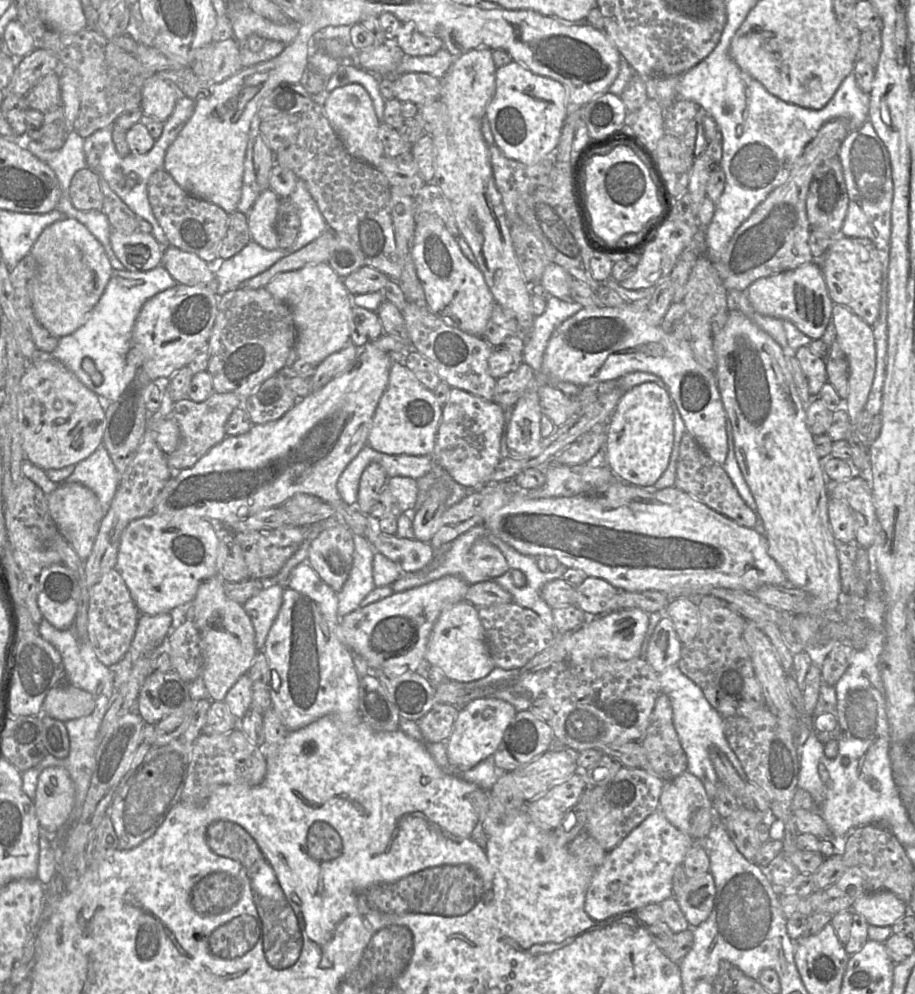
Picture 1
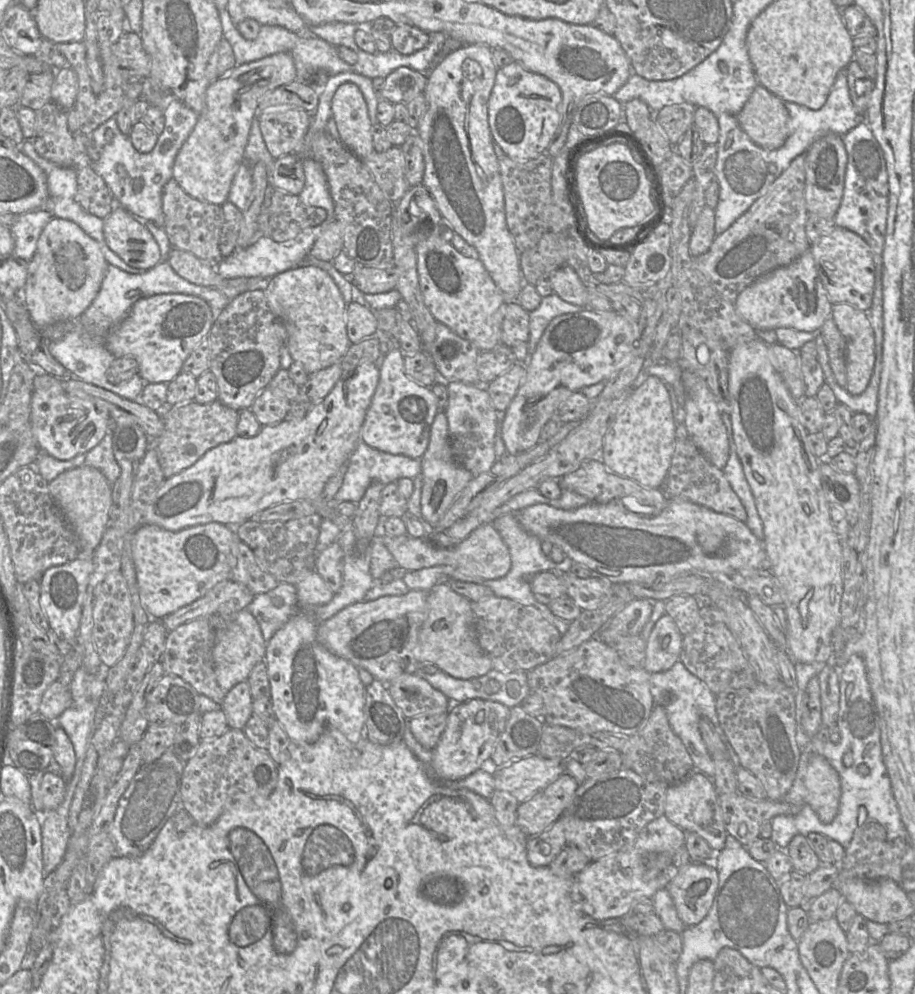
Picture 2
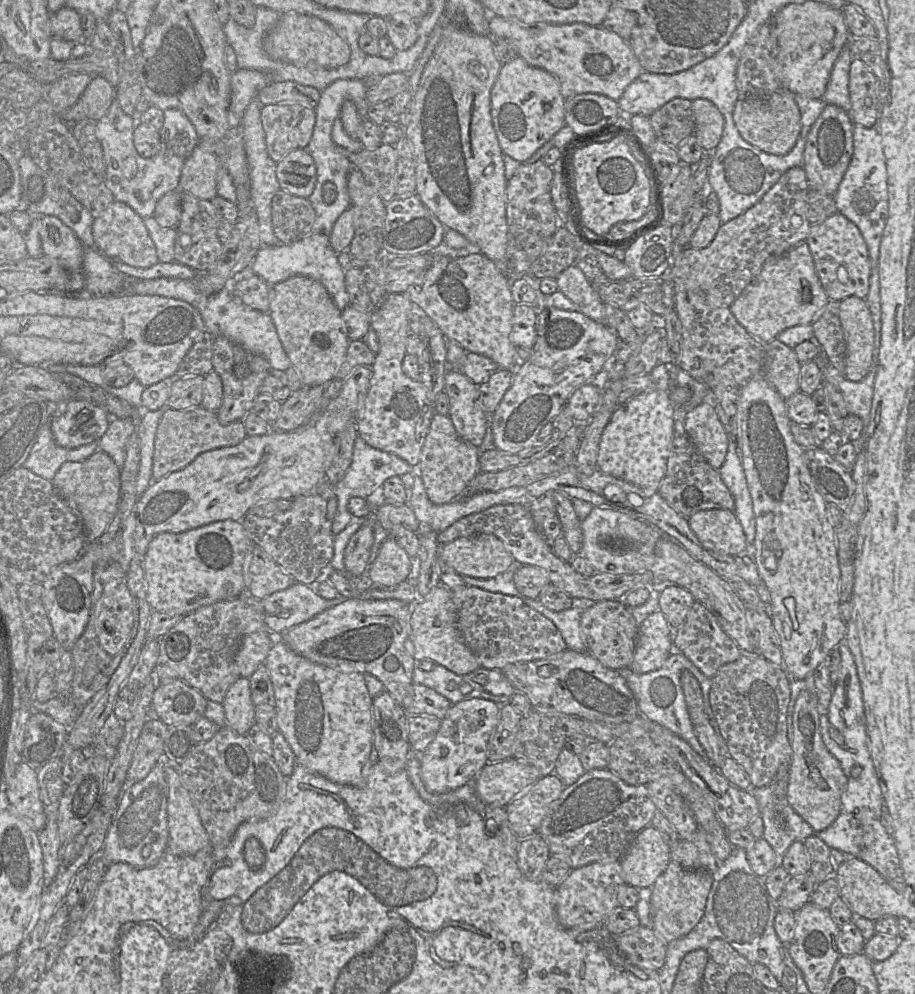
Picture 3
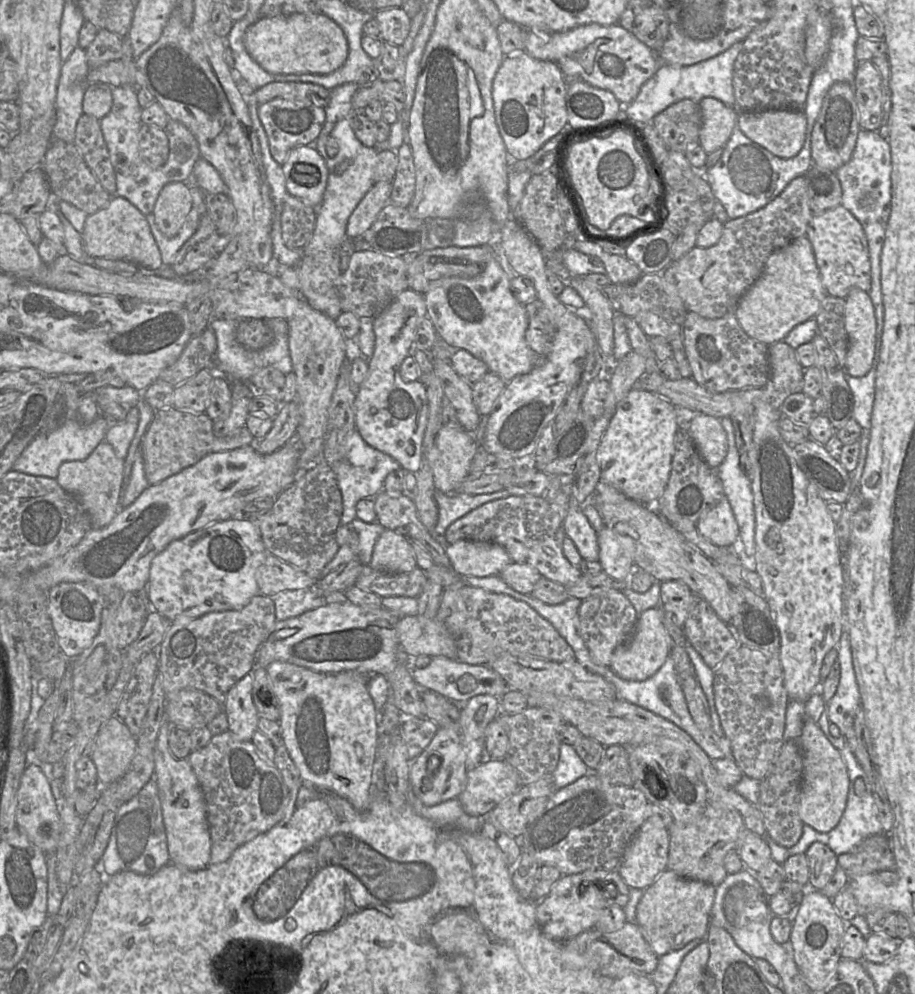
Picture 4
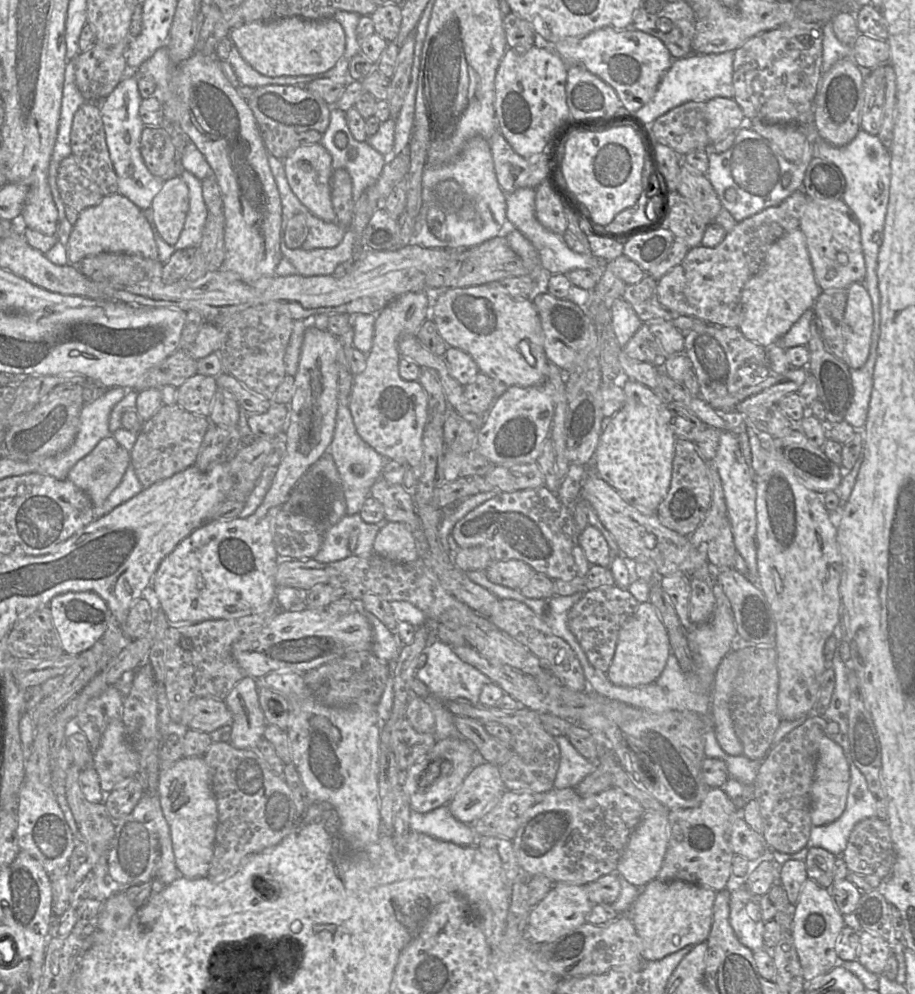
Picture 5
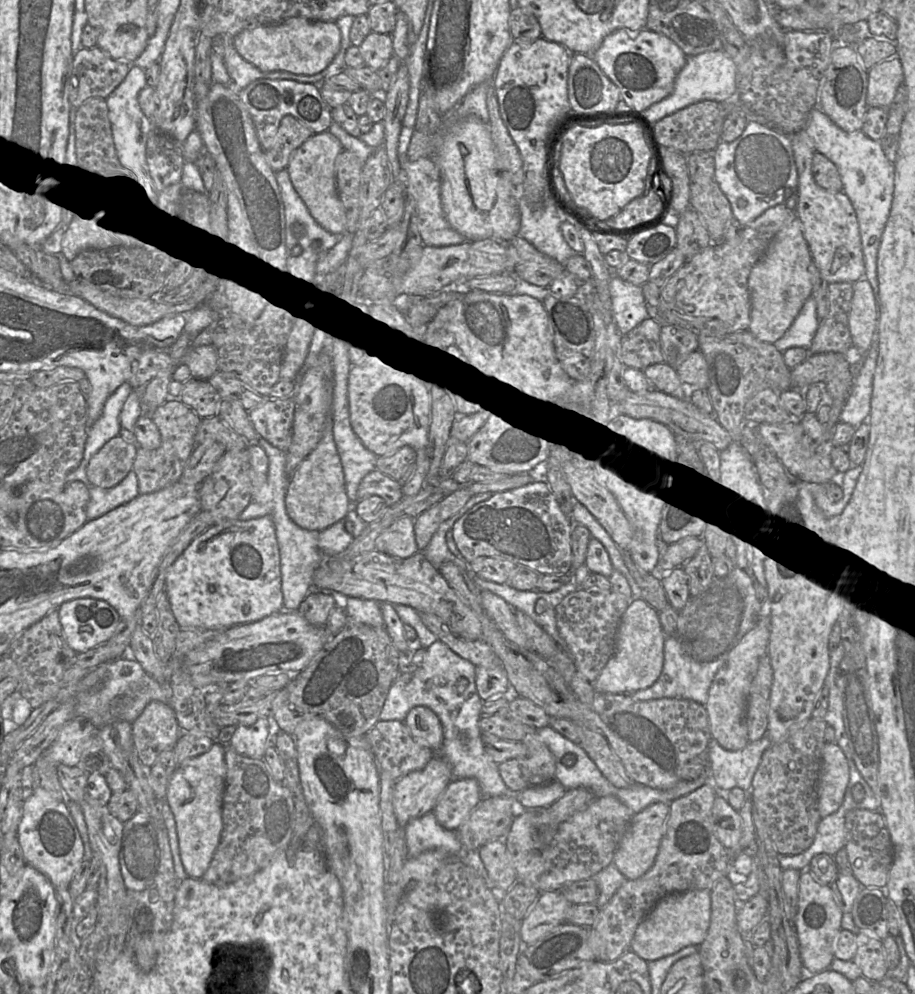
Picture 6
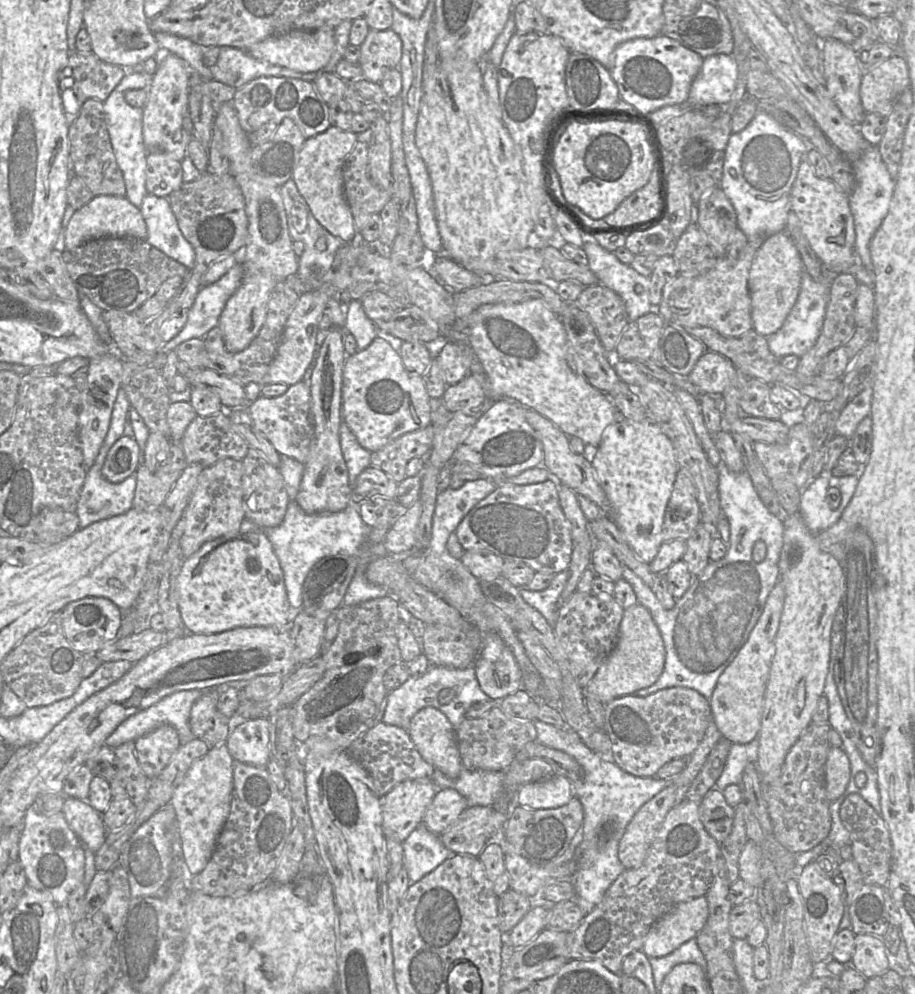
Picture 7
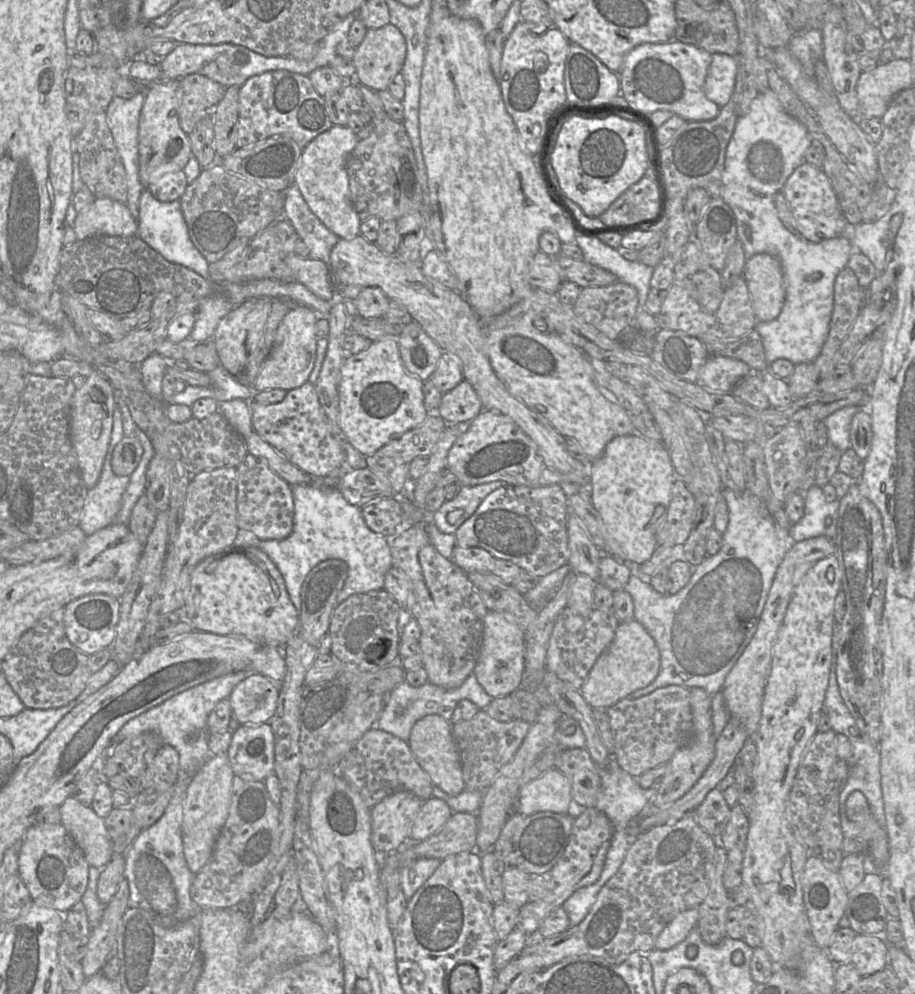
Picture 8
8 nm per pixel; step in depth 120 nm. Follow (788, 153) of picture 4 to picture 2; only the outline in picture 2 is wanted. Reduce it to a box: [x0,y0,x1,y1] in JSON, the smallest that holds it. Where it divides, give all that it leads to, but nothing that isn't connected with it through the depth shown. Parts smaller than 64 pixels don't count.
[737,84,789,150]

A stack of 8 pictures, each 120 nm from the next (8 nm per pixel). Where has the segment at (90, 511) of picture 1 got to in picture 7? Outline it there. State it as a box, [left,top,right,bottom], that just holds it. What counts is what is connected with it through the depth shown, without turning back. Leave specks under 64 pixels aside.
[101,437,140,483]

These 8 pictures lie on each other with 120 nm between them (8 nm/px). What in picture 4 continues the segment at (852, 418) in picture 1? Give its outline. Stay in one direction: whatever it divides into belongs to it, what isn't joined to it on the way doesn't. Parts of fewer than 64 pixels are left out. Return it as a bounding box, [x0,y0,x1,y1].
[844,289,876,377]

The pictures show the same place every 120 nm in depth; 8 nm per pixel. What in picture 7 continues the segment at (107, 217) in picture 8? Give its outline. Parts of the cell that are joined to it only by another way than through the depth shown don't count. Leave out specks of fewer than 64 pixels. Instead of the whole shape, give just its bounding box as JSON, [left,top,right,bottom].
[65,196,147,249]

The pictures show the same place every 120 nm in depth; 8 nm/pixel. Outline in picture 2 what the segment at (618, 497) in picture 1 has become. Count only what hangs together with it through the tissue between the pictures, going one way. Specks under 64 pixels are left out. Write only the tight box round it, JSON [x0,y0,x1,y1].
[517,500,770,584]

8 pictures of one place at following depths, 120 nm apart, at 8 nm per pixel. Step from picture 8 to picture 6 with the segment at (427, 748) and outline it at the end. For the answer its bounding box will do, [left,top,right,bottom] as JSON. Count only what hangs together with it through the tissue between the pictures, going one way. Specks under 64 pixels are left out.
[405,707,444,752]

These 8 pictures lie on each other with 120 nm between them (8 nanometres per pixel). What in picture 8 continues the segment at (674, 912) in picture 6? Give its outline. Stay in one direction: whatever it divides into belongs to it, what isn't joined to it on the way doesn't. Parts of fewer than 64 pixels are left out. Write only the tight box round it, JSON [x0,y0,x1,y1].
[655,907,699,950]

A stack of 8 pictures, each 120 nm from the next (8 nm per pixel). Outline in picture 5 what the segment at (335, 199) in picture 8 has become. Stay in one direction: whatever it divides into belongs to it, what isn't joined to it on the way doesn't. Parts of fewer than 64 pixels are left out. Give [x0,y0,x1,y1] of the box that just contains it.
[283,142,336,222]

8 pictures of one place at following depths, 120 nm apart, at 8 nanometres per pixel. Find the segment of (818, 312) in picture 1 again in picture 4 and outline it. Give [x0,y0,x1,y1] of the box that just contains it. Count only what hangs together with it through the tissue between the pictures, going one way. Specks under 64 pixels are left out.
[734,235,826,346]

